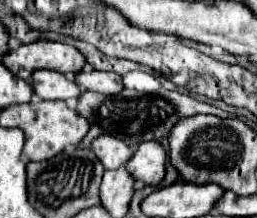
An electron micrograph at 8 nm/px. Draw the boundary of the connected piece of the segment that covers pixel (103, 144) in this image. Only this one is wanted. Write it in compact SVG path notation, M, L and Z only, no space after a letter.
M111 136L95 138L91 144L91 150L99 158L99 162L105 166L105 170L117 170L125 166L133 154L123 142L119 142L119 138L111 138Z

